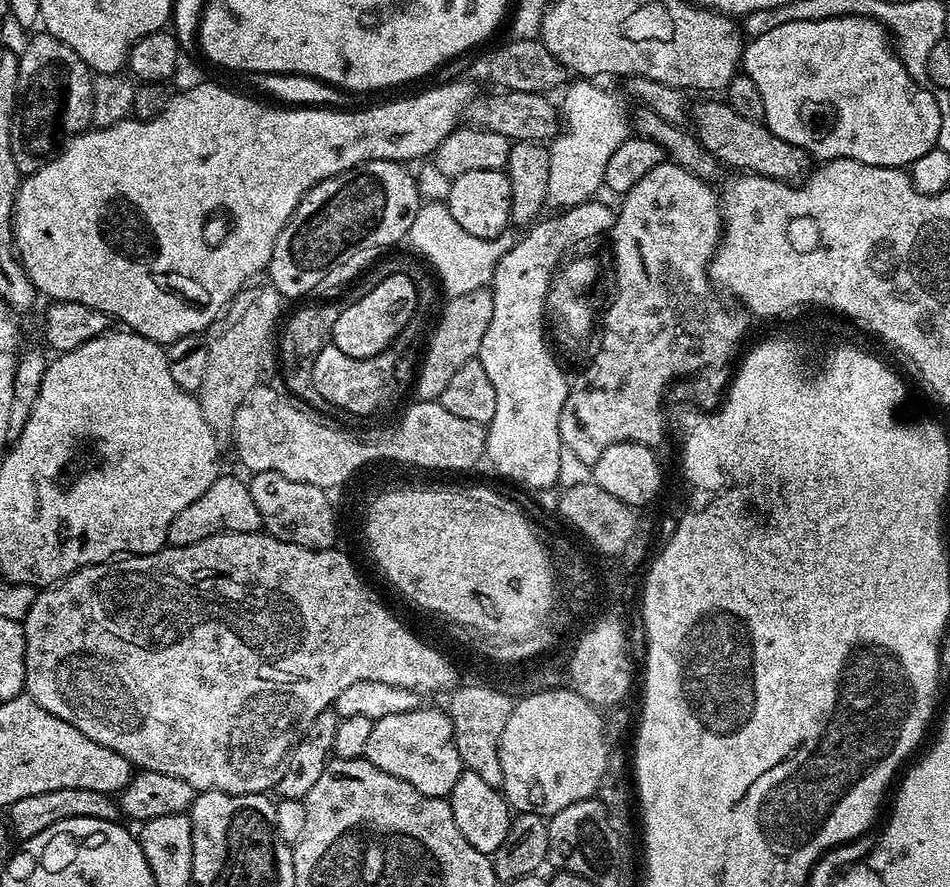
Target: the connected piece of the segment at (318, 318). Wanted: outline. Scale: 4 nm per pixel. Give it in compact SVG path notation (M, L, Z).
M343 293L337 304L324 304L322 306L308 306L294 313L290 320L283 325L282 338L279 337L279 349L282 359L282 384L283 387L295 398L302 399L320 410L327 411L329 405L322 398L313 384L313 360L317 354L332 341L334 325L341 314L343 306L354 304L354 294Z

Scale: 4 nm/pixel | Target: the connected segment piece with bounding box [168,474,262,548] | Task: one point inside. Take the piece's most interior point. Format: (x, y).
(228, 506)

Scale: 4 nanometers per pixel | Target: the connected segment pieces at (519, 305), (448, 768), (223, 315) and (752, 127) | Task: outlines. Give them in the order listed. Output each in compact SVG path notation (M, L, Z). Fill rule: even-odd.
M593 198L585 200L583 204L576 204L572 208L566 208L557 211L556 216L547 218L541 218L536 221L527 229L528 232L525 236L521 235L517 239L516 244L510 249L505 256L499 260L496 264L496 269L492 275L492 297L496 303L496 313L494 318L490 318L490 326L486 330L486 338L482 338L482 346L480 347L480 354L478 359L482 362L482 366L486 366L486 374L490 374L490 382L494 382L494 395L497 398L496 409L494 410L494 418L486 426L486 460L487 463L492 463L492 468L500 476L505 476L508 480L513 480L516 484L525 484L526 487L532 488L532 490L539 490L542 488L553 487L557 483L559 478L559 452L561 450L560 442L560 415L562 414L562 406L566 402L568 397L568 389L570 382L566 378L562 378L560 372L557 372L556 368L552 368L552 360L548 356L544 356L544 347L538 346L538 301L546 300L548 294L548 287L551 284L552 272L556 270L556 263L558 258L562 258L564 255L571 253L575 244L580 244L583 240L588 240L591 236L600 236L603 234L611 233L614 222L616 221L616 212L608 204L603 204L600 198Z
M419 706L373 720L363 759L378 766L378 770L386 770L386 774L394 774L394 778L402 778L402 782L410 782L410 786L424 796L446 798L454 790L454 782L458 782L461 772L465 771L454 742L452 718L443 707Z
M253 283L251 286L245 286L236 293L231 304L216 317L216 320L206 330L206 343L208 353L206 354L206 374L202 378L202 386L198 393L202 418L210 425L213 432L217 434L227 433L234 422L234 414L238 414L238 406L259 385L258 380L258 361L261 351L269 341L273 339L272 331L281 323L280 303L282 297L280 292L273 288L271 283L264 284Z
M704 98L701 100L704 100L701 104L691 105L691 127L702 142L702 146L706 146L706 150L714 154L714 158L720 161L725 169L736 168L732 170L789 182L799 181L809 171L808 152L778 138L768 129L767 124L759 120L742 118L742 114L736 113L723 99Z

